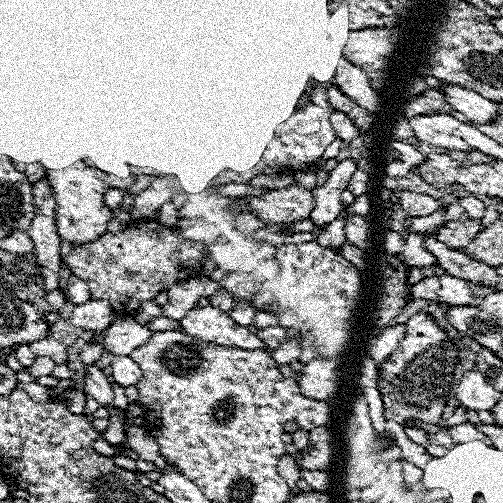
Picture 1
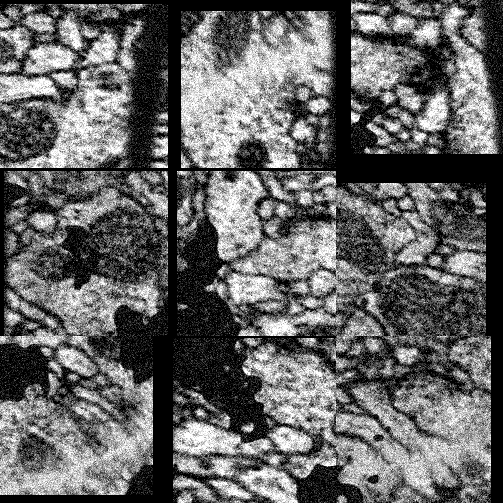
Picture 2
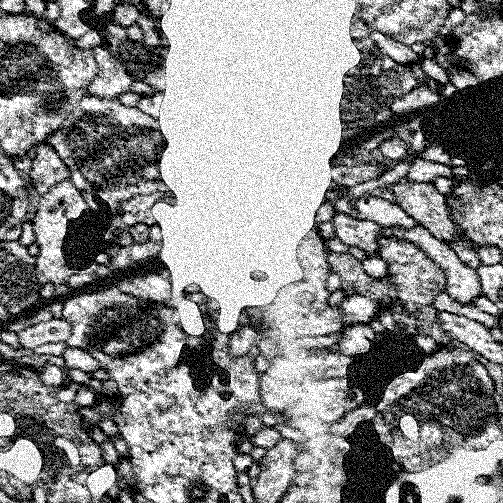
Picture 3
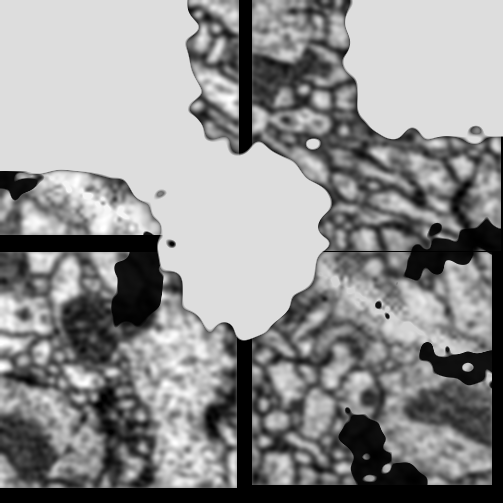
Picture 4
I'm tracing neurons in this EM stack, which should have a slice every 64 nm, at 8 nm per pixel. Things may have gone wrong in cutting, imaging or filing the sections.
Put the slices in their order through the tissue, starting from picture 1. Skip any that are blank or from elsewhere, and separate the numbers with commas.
1, 2, 3, 4

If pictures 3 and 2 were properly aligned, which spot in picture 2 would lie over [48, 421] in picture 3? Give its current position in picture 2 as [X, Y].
[51, 436]

